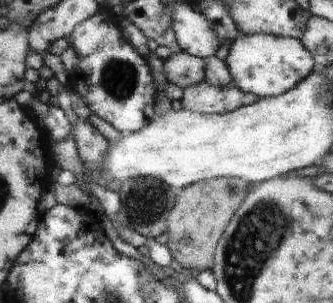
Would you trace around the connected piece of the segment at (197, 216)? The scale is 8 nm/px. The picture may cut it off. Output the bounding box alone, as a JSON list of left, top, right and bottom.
[167,177,248,269]

